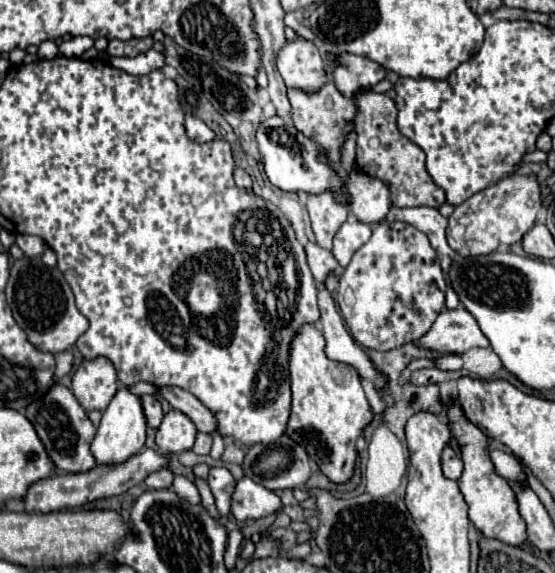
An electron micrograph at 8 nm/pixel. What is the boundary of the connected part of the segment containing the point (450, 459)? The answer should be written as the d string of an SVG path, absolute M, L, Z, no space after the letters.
M445 446L443 450L443 474L449 480L459 480L463 474L463 462L449 446Z

